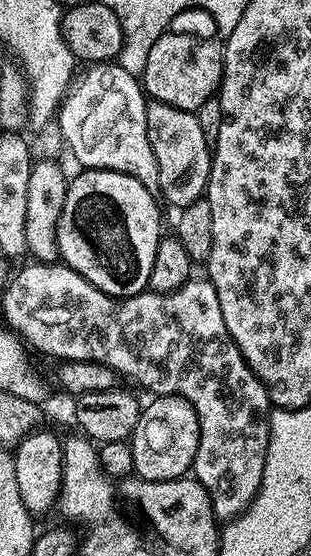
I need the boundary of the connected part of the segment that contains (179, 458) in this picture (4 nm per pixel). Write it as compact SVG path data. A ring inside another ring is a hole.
M160 395L142 407L142 416L128 442L134 458L133 474L148 481L172 481L183 478L193 468L200 441L196 409L179 395Z

